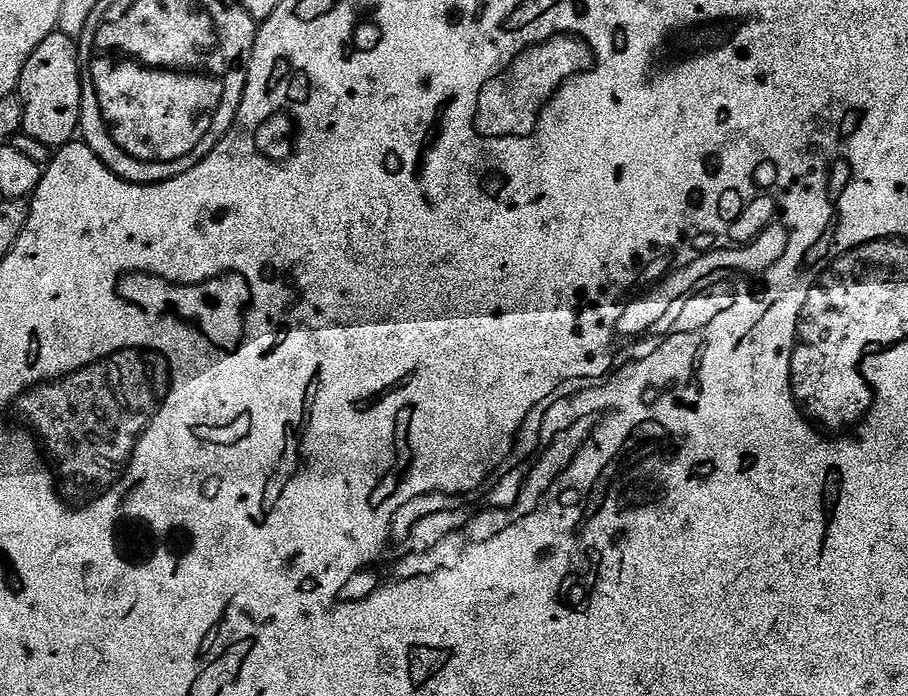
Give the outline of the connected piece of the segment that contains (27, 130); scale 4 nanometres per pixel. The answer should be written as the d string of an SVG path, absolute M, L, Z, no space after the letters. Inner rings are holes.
M51 32L30 54L20 75L18 95L24 107L23 135L42 142L50 150L59 150L77 139L80 126L80 49L65 32Z

